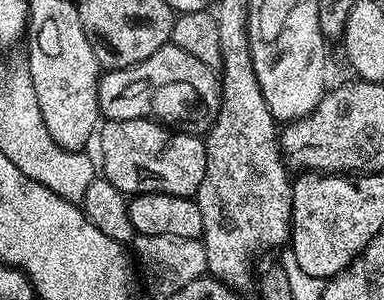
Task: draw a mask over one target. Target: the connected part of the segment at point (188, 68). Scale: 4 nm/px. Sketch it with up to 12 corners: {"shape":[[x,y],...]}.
{"shape":[[173,42],[98,82],[106,120],[209,133],[222,81]]}

